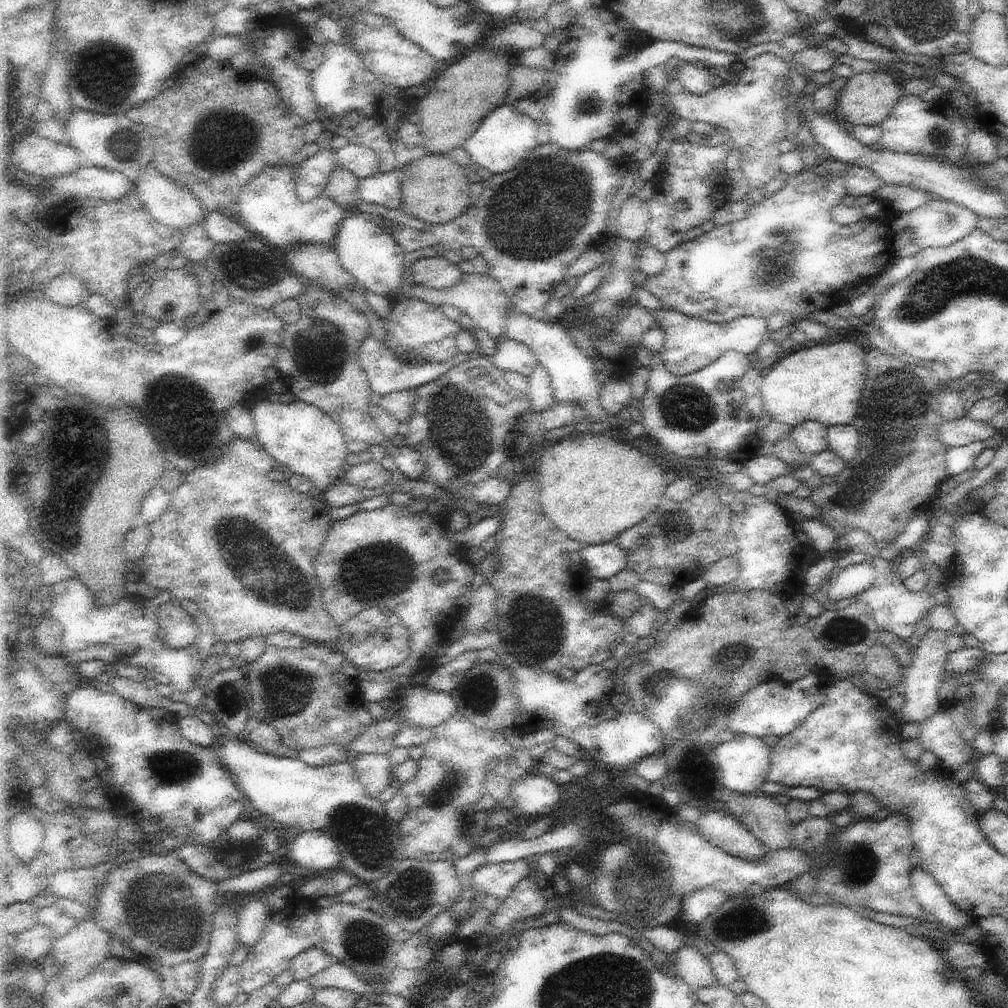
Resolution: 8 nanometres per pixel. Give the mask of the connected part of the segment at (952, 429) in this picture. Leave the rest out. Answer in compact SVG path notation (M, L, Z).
M964 416L956 422L942 422L940 426L940 440L948 449L970 445L976 441L986 441L992 438L997 429L989 422L973 420L970 416Z

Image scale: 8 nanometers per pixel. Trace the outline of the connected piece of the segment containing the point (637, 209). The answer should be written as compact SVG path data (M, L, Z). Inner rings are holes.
M629 196L621 210L613 215L613 230L627 240L642 241L651 220L648 202Z

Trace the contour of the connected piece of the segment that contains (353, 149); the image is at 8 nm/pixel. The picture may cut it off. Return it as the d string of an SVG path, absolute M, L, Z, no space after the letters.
M350 143L335 150L334 154L339 166L353 172L359 179L373 177L380 173L380 159L373 148Z

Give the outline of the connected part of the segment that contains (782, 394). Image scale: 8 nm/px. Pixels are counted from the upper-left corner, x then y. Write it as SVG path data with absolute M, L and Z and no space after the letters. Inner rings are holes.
M834 342L782 356L772 370L763 372L760 392L766 413L790 427L807 421L819 421L826 428L852 425L867 378L867 349L852 342Z

